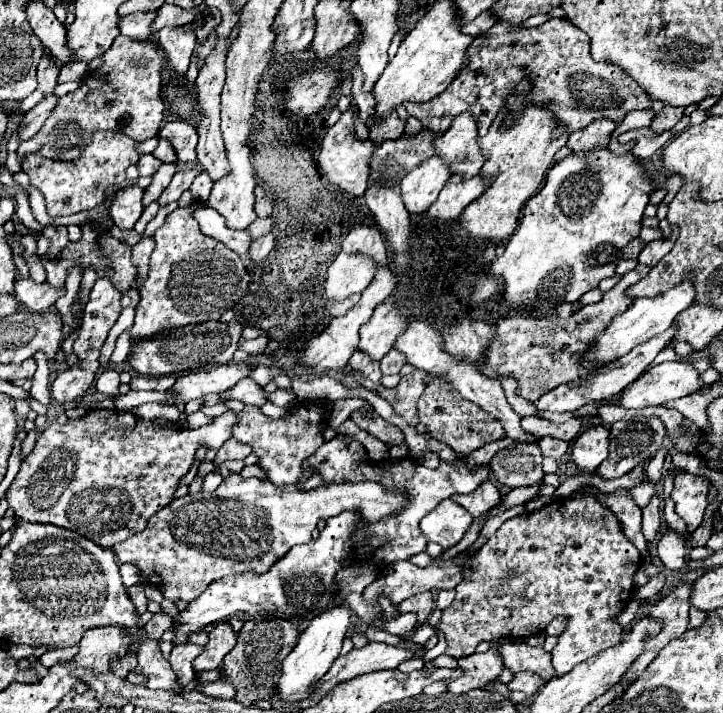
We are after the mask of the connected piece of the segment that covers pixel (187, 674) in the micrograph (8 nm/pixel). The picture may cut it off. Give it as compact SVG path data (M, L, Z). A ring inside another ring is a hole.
M179 644L173 646L171 654L169 654L169 664L173 668L173 672L177 674L177 684L179 686L187 686L189 682L195 680L195 670L191 666L191 662L201 654L203 646L195 646L195 644Z

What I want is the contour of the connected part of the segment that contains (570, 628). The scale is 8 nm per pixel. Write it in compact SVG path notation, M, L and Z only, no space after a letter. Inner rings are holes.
M583 486L573 496L557 500L557 504L547 504L535 512L515 516L501 524L497 534L467 560L469 566L463 570L463 580L455 586L457 596L451 606L443 610L441 624L437 628L443 630L447 640L445 654L463 658L473 654L481 642L539 634L557 616L567 618L567 628L557 638L551 652L557 676L571 672L577 664L623 642L625 630L617 622L617 616L631 600L633 570L639 570L641 554L623 534L619 518L603 506L597 496L597 488Z

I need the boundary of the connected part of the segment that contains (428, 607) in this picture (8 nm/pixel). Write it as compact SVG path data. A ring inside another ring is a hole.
M421 592L421 594L413 596L413 598L403 600L397 608L401 612L413 612L413 614L417 614L417 626L421 626L429 618L429 614L433 610L433 596L431 596L431 592Z

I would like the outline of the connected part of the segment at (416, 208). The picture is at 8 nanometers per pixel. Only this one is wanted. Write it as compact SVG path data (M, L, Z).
M431 156L421 166L413 168L403 180L401 180L401 200L409 214L423 214L441 192L443 184L449 180L451 172L447 164Z

